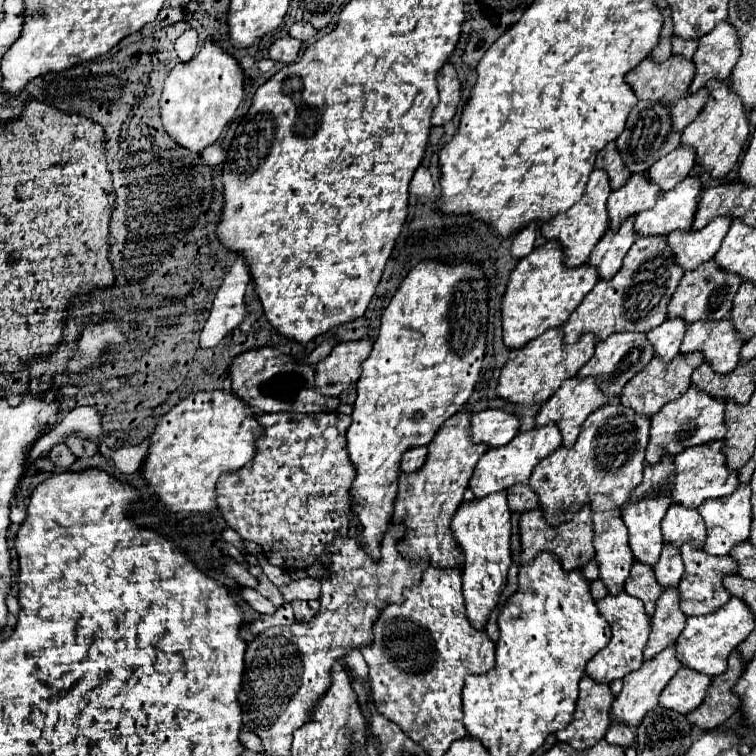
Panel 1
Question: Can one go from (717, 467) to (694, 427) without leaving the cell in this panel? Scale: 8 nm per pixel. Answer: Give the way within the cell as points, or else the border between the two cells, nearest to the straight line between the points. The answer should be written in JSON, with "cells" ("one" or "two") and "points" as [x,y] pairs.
{"cells":"two","points":[[674,456],[681,454],[683,451],[685,451],[685,449],[688,449],[689,447],[701,446],[705,443],[713,442],[714,440],[724,439]]}

